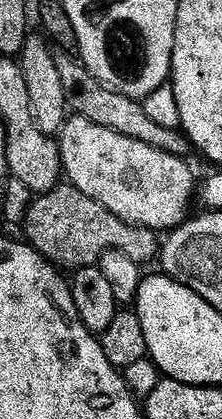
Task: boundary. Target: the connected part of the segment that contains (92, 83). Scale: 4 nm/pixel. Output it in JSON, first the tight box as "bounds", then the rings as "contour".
{"bounds":[54,51,191,157],"contour":[[[54,51],[56,69],[60,69],[60,81],[64,81],[67,108],[73,114],[84,117],[96,125],[104,125],[112,129],[112,133],[124,133],[124,137],[132,137],[136,141],[144,141],[144,145],[152,145],[152,149],[160,149],[164,153],[172,153],[183,157],[191,154],[189,139],[181,130],[164,129],[164,125],[156,125],[152,117],[148,117],[145,102],[128,97],[106,83],[102,83],[71,52]]]}

